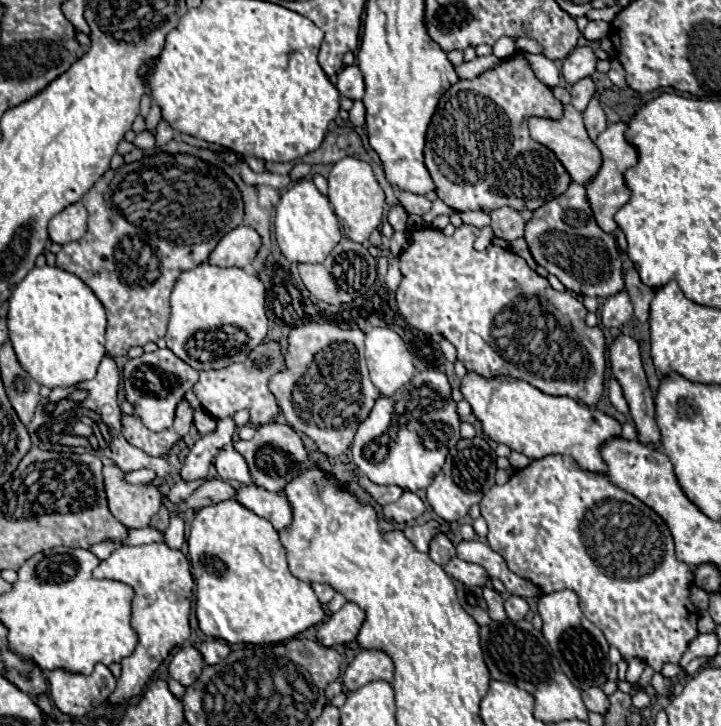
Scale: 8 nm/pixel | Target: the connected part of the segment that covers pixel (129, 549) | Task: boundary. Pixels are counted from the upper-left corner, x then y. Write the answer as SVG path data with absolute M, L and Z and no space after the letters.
M164 542L146 546L120 546L94 568L92 576L124 582L134 590L132 628L138 634L138 646L130 656L126 656L120 662L122 674L118 678L116 690L108 698L108 704L118 706L138 696L146 686L146 682L150 680L150 676L170 654L170 650L188 640L190 636L188 614L194 580L186 556L180 550L168 548Z

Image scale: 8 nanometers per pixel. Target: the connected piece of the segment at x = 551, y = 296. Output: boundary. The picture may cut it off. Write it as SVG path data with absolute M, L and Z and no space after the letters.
M460 226L456 228L456 232L452 236L444 236L440 230L436 228L418 228L412 232L412 244L408 246L408 250L404 250L400 254L400 270L402 270L402 282L396 290L396 302L400 308L400 314L404 316L404 320L408 320L408 324L412 324L414 328L420 328L424 334L434 334L440 332L448 342L454 344L454 348L458 350L458 360L464 362L466 370L478 372L482 376L498 376L498 374L508 374L512 378L518 380L526 380L528 384L532 384L534 388L542 390L544 394L552 394L552 396L568 396L580 404L586 404L590 408L594 408L604 392L604 370L606 370L606 340L604 334L598 326L590 328L586 326L584 318L588 314L588 310L584 308L582 302L578 302L572 294L562 294L556 292L550 282L546 278L542 278L540 274L536 274L528 262L514 254L510 248L498 248L498 246L488 246L486 250L478 252L474 250L474 240L478 238L478 228L476 226Z

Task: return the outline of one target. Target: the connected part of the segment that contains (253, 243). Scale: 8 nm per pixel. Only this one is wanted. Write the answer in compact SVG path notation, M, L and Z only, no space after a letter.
M240 224L216 244L216 248L208 258L208 264L220 268L230 268L230 266L246 268L256 258L258 248L260 248L258 232L252 232L252 228Z

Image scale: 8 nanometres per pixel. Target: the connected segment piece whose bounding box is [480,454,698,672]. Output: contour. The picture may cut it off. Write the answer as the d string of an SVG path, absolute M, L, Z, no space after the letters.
M550 454L550 456L538 458L538 460L532 460L526 468L514 470L514 474L510 476L510 480L506 484L502 484L502 486L494 484L490 488L490 492L480 502L480 512L482 512L482 518L488 524L488 546L506 560L508 568L514 574L530 580L544 594L552 594L552 592L566 590L566 588L574 590L578 594L578 598L580 598L582 614L604 632L608 644L616 646L624 660L630 662L632 658L640 658L640 660L646 660L656 672L660 672L664 662L680 662L680 658L686 652L688 644L698 636L698 630L696 630L698 610L688 598L690 584L692 584L692 578L694 578L692 576L692 568L688 564L676 560L676 556L674 556L674 540L672 540L672 534L670 534L668 526L664 524L664 520L652 508L648 508L644 502L640 502L632 494L620 490L618 486L614 486L606 476L582 470L572 456L552 456Z

